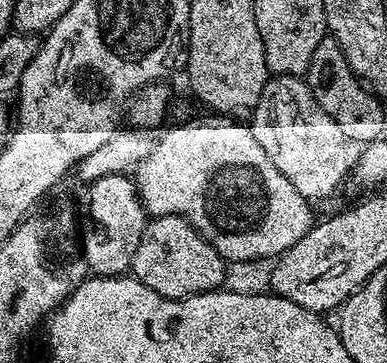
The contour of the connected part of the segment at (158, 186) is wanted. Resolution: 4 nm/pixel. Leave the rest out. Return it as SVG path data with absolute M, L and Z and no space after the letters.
M234 119L214 120L218 121L190 121L187 125L178 125L175 129L168 130L163 137L155 142L152 155L148 155L148 159L141 161L132 173L132 180L138 187L138 197L150 217L176 215L183 217L188 223L192 223L194 230L204 239L208 239L208 243L212 243L212 247L216 247L218 254L227 262L265 262L266 257L277 259L284 251L288 251L288 247L292 247L300 239L304 239L304 235L315 225L316 216L314 217L313 211L310 210L311 202L304 195L300 195L300 191L296 191L296 187L292 187L292 183L288 183L288 179L284 179L284 175L280 175L280 171L276 171L276 163L272 163L272 159L268 159L264 147L260 147L260 143L256 143L256 135L249 124L237 125L234 122L237 120Z

